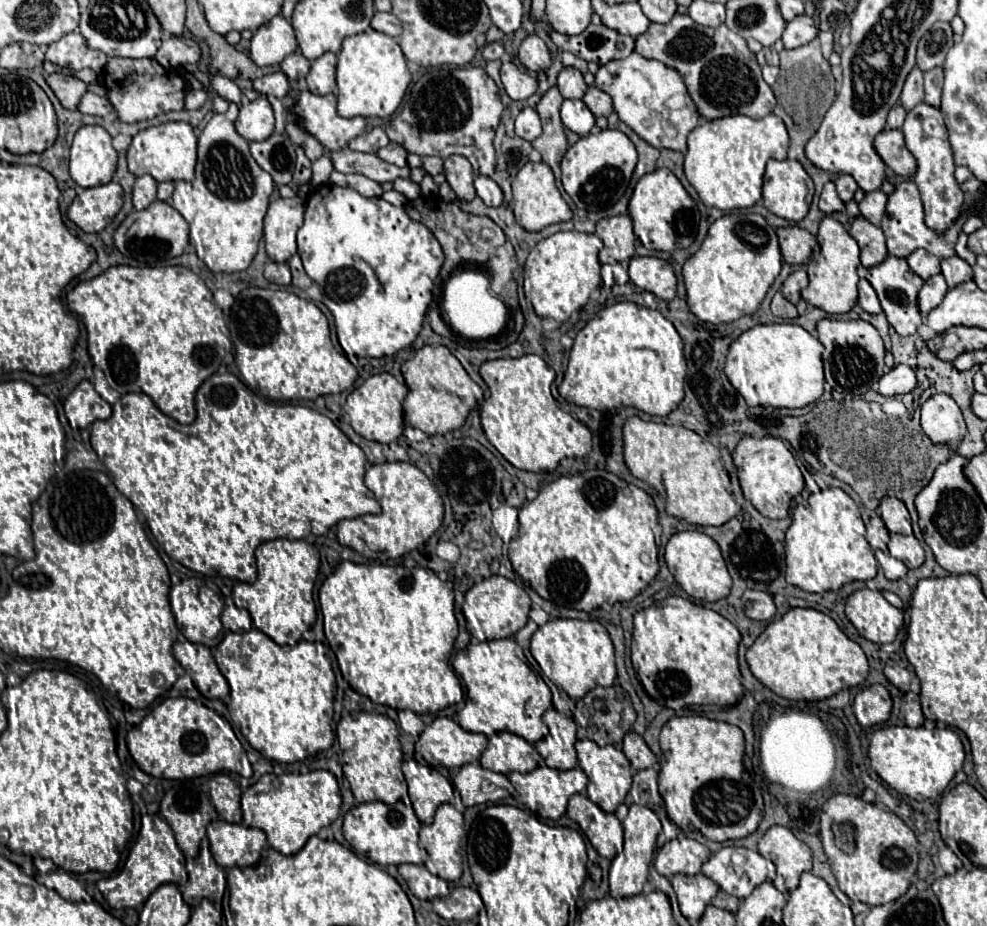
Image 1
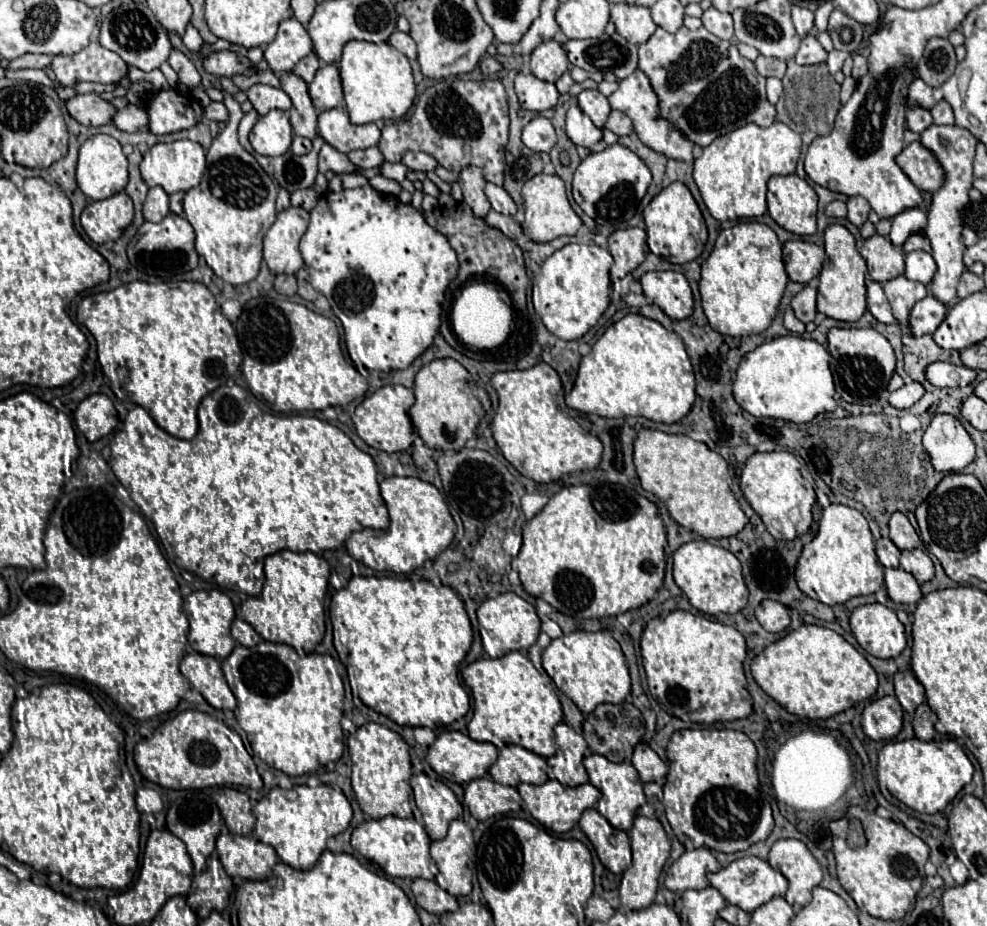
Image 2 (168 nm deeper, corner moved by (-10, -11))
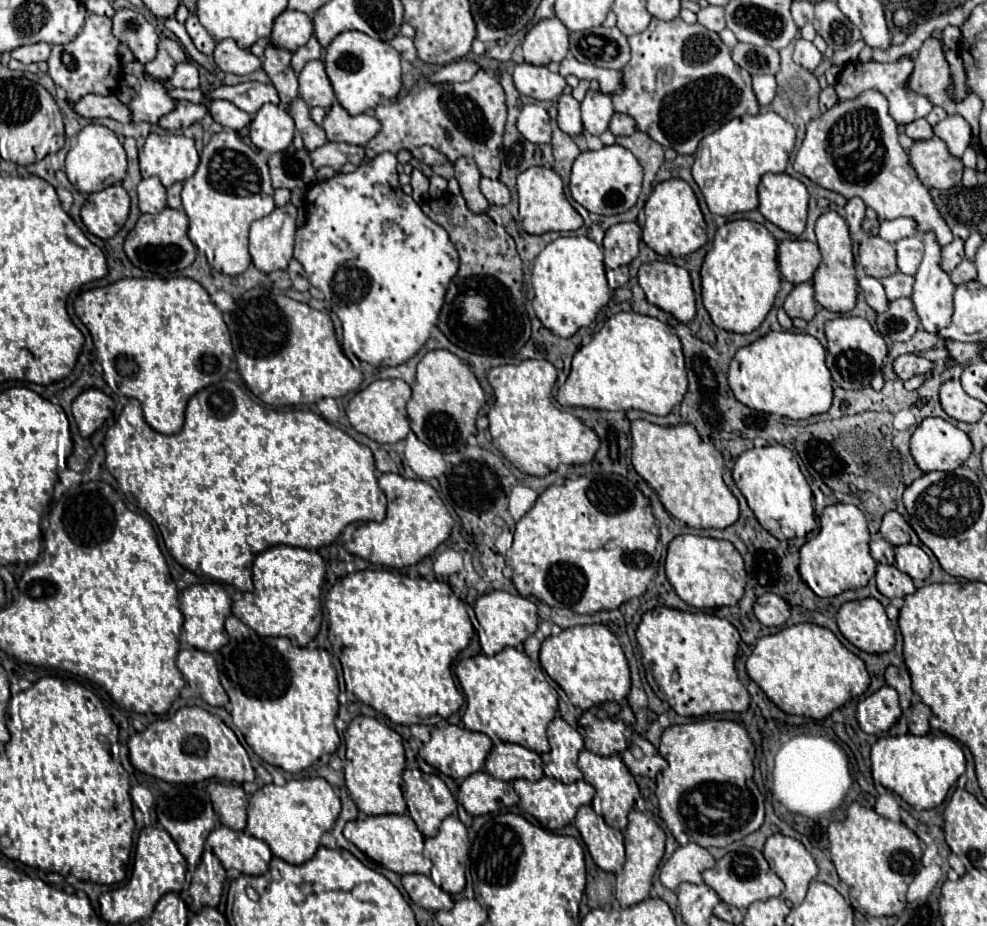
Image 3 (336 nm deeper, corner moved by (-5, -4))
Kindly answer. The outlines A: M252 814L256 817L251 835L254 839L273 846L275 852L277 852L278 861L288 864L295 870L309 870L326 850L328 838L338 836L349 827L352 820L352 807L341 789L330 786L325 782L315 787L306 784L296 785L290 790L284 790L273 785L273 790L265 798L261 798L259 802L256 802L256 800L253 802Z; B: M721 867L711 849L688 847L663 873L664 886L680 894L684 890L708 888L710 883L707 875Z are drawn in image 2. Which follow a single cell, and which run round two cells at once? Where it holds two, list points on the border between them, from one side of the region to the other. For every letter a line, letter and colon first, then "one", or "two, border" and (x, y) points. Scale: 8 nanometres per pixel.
A: one
B: one

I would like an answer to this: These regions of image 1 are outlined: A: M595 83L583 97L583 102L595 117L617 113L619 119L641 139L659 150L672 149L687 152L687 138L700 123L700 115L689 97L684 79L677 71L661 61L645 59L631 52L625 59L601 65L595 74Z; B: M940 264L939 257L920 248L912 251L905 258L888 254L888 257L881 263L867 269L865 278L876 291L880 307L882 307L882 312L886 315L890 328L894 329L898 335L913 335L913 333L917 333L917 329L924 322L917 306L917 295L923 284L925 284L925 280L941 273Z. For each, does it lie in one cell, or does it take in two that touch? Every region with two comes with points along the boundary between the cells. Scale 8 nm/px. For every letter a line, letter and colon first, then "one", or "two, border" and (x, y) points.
A: two, border (593, 85), (610, 97), (614, 111)
B: two, border (904, 258), (908, 266), (924, 280)

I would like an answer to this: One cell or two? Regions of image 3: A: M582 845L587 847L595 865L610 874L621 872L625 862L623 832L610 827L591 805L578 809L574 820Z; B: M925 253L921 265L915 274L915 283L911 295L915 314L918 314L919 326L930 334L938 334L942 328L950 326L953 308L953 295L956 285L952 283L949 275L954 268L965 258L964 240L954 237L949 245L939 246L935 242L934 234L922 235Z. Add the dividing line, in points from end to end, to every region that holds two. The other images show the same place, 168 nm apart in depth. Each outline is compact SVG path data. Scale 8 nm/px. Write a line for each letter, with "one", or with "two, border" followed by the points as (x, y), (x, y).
A: one
B: two, border (941, 246), (939, 250), (939, 266), (948, 275)

